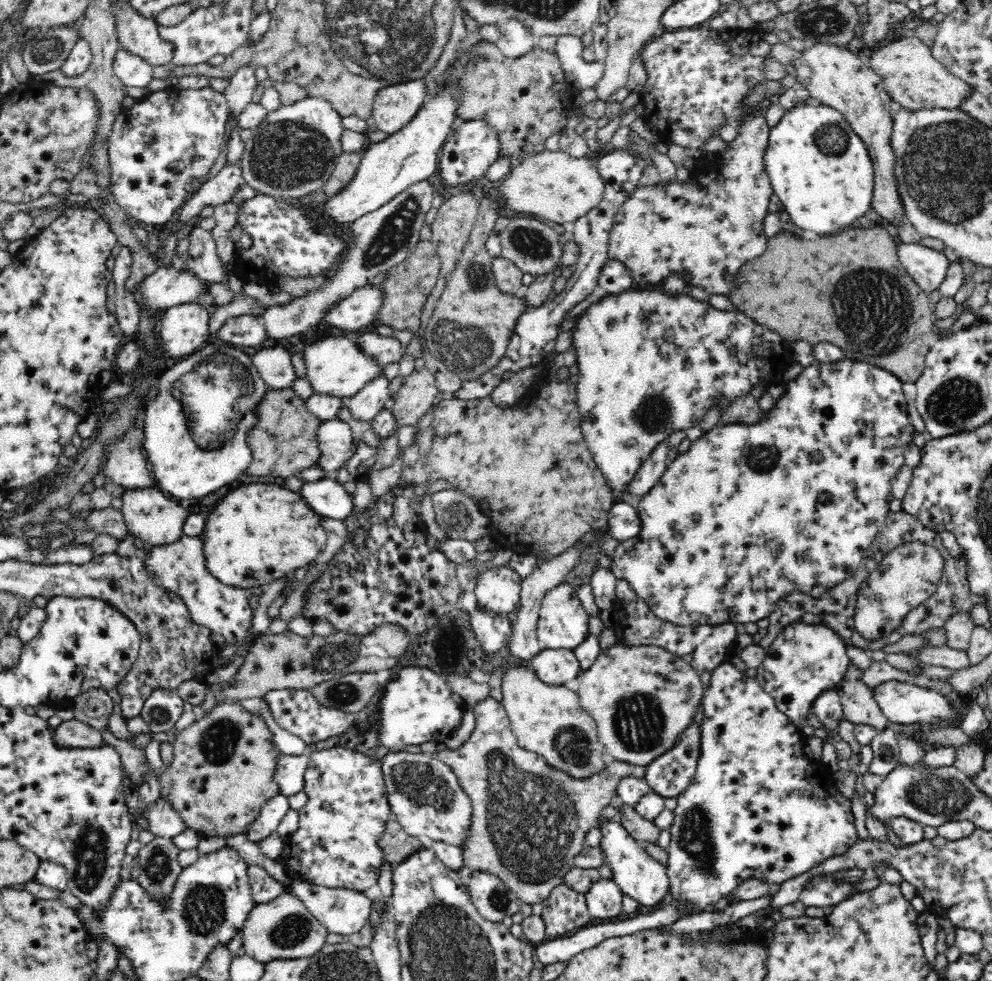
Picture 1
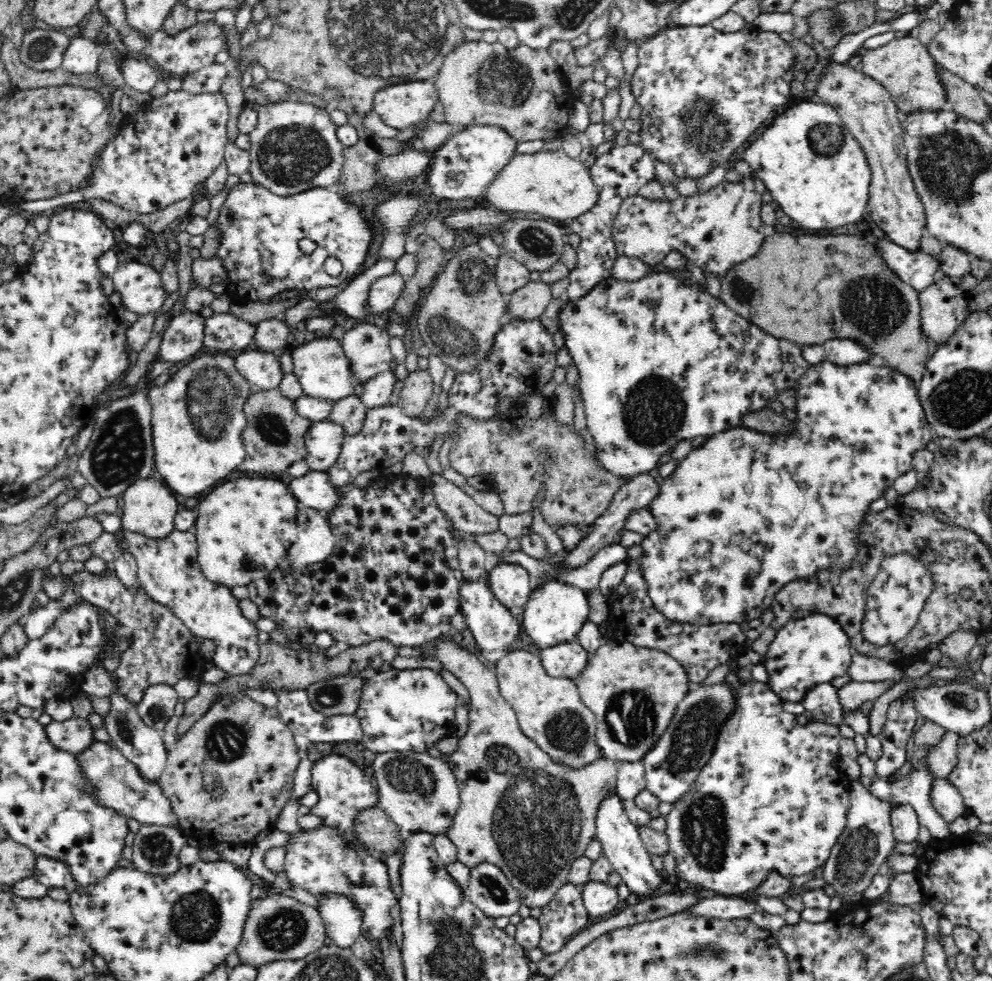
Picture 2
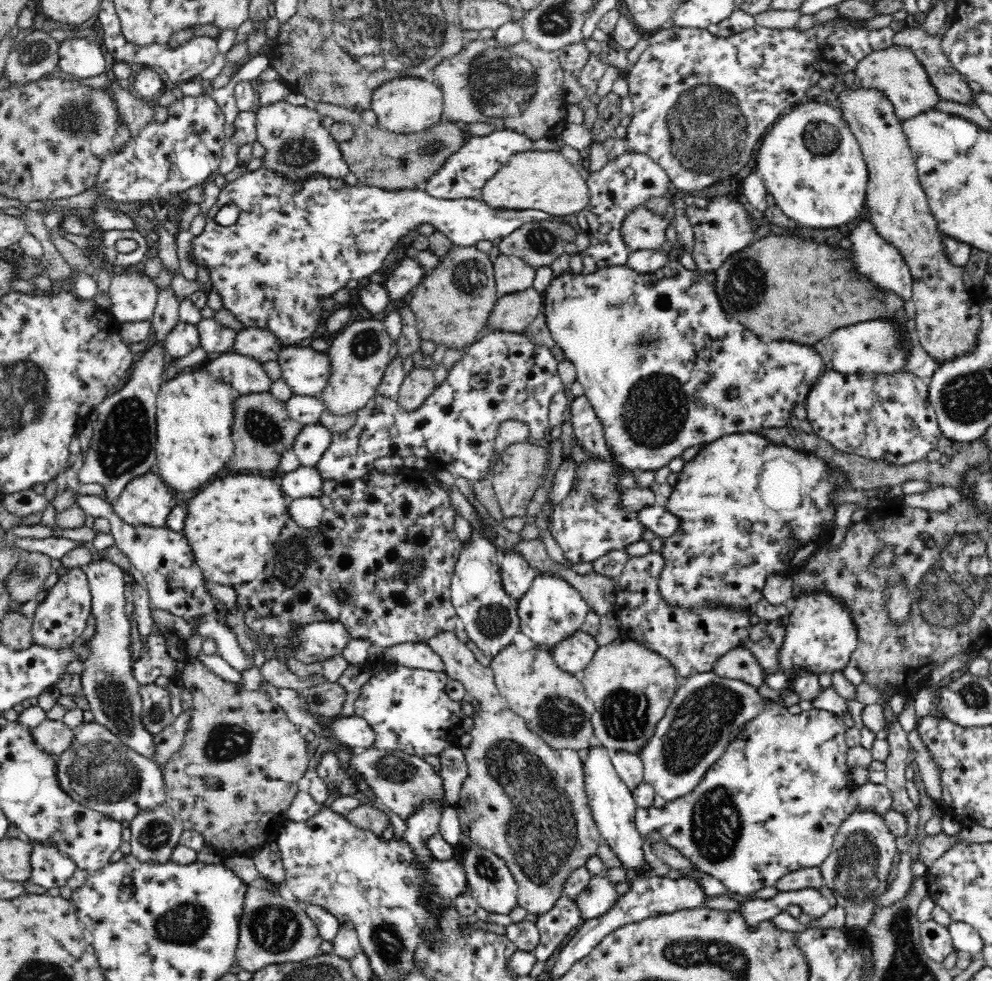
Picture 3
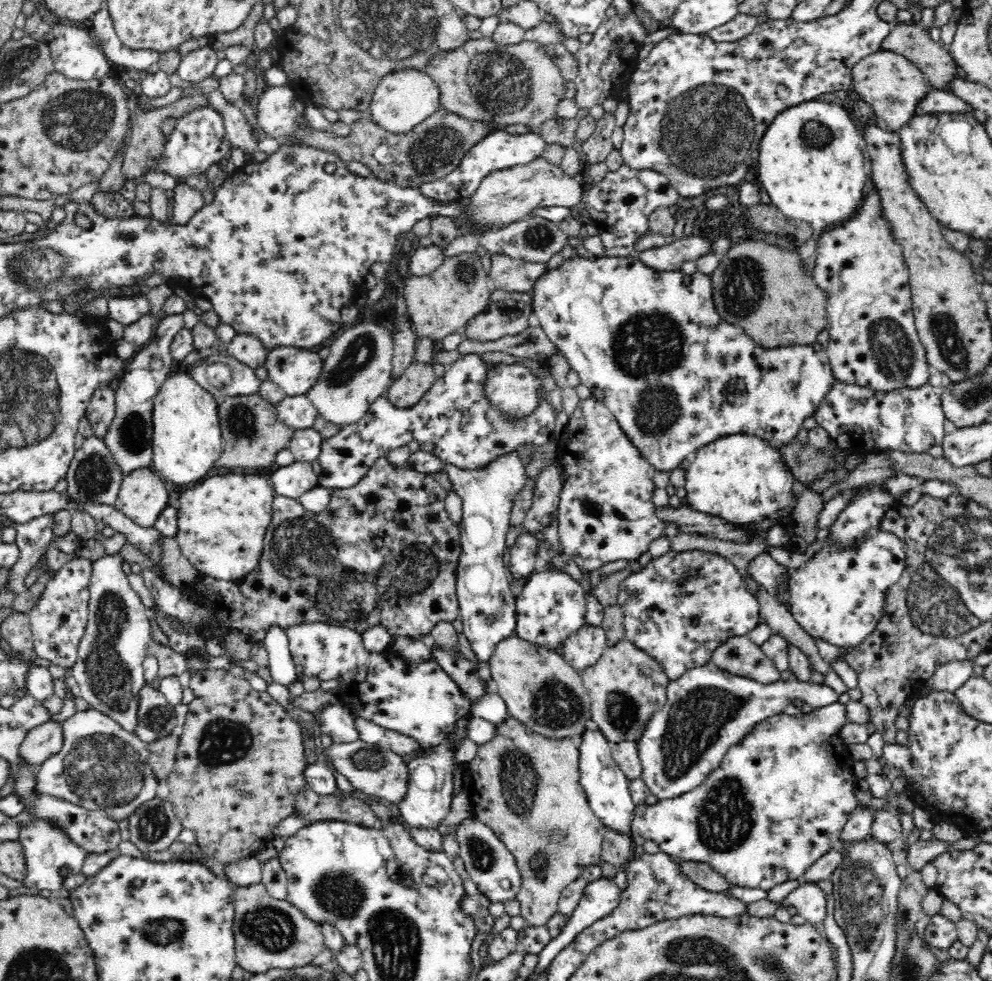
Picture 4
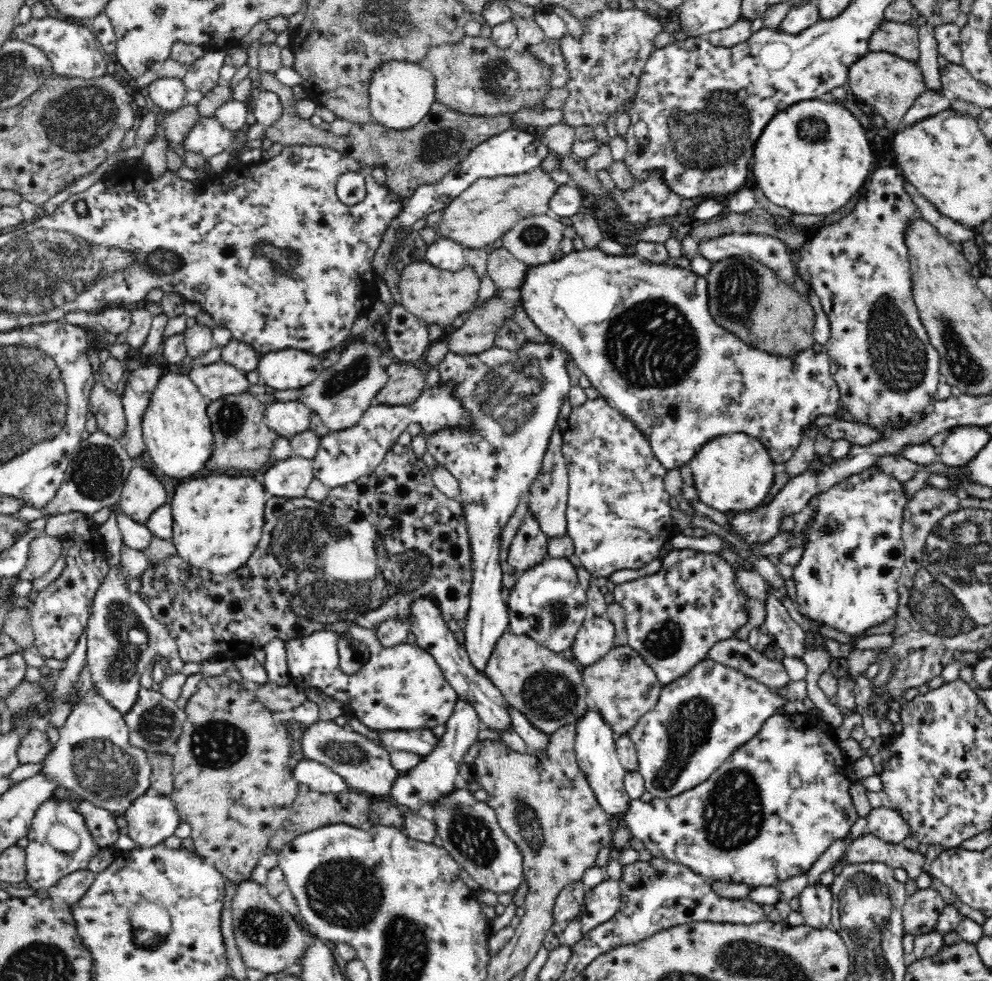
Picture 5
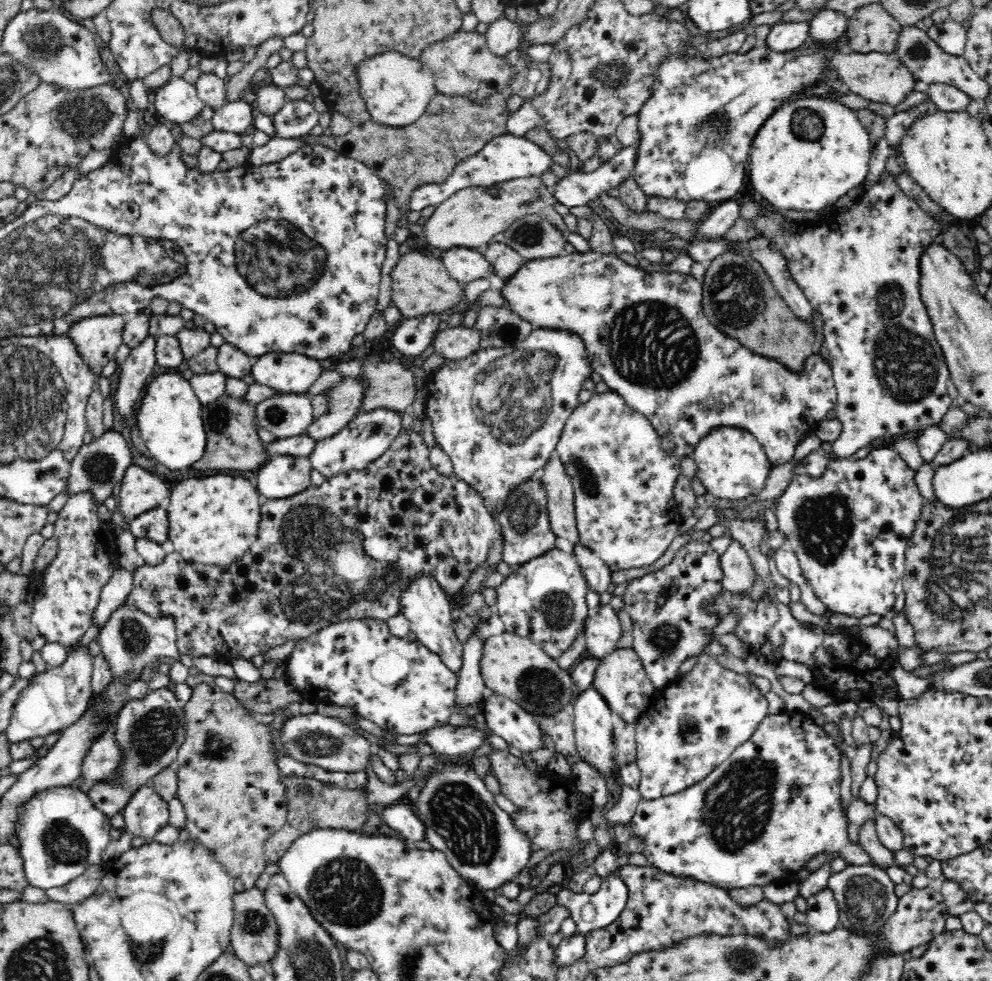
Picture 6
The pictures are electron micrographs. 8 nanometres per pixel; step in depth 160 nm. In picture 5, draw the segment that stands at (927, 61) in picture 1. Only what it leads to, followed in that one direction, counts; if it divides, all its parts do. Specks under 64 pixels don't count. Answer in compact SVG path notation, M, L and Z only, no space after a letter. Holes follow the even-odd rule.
M872 52L865 54L849 68L846 84L852 98L869 109L876 110L889 131L898 132L907 110L927 89L922 69L916 63L892 53Z

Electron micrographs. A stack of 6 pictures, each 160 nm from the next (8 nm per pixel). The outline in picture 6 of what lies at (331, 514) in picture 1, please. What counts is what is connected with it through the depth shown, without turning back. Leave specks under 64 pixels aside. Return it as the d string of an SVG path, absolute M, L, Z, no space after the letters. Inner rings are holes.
M271 455L256 472L258 492L263 499L288 498L311 486L312 466L309 458Z

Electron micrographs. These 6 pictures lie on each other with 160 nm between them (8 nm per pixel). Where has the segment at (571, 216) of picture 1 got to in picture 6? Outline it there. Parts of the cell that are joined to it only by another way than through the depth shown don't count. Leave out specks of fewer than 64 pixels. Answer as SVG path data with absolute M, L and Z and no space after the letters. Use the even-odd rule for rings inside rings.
M540 176L516 178L497 183L495 186L469 186L439 204L423 226L423 230L428 244L433 249L450 250L462 246L481 250L496 234L503 233L519 218L534 214L554 223L567 236L569 232L563 217L554 211L554 203L552 192L542 183Z

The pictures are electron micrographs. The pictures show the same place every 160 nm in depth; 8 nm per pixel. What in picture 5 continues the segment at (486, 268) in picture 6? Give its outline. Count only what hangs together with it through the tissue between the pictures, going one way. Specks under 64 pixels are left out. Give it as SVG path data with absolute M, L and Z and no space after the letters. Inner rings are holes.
M438 236L427 246L424 261L442 270L460 270L467 264L466 249L454 240Z

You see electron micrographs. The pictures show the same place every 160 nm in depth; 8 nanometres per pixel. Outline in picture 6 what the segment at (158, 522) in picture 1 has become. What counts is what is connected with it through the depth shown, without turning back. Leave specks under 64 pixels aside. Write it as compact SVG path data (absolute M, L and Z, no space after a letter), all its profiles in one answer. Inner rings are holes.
M130 466L121 484L119 508L128 521L160 506L168 498L166 484L140 466Z

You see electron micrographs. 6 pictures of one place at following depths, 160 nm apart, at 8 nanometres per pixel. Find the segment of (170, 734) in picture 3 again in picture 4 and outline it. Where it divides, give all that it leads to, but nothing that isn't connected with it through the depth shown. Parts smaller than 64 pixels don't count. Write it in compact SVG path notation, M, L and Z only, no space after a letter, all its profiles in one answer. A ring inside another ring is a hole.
M170 733L147 743L149 752L148 762L154 771L155 778L159 781L166 780L173 770L179 738L180 736Z

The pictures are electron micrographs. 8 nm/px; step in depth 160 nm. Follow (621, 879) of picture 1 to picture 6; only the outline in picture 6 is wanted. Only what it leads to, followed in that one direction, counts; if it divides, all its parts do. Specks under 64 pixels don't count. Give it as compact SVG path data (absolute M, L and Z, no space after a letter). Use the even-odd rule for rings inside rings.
M593 687L579 693L571 709L574 715L574 738L580 759L594 767L606 779L606 783L610 779L613 779L613 783L614 780L618 781L622 763L615 750L615 741L612 734L614 724L612 724L612 711L610 711L608 703Z

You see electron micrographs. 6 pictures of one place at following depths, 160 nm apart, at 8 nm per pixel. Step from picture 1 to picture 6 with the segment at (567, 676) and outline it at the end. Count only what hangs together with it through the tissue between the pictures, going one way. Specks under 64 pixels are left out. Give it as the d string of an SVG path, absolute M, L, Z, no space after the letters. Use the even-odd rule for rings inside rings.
M604 604L599 606L594 616L585 619L583 632L586 636L588 657L601 659L621 643L622 627L616 612Z

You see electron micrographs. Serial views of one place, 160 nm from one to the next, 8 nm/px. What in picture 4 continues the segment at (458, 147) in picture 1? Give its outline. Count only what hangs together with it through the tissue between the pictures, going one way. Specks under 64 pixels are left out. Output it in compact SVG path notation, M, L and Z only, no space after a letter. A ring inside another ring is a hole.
M498 129L474 144L468 152L465 152L460 164L450 174L432 182L425 182L419 186L419 189L422 194L434 200L468 200L474 196L483 178L494 171L509 169L510 166L528 164L544 152L545 144L546 142L539 136L538 132L512 136L512 134L506 134L506 132Z

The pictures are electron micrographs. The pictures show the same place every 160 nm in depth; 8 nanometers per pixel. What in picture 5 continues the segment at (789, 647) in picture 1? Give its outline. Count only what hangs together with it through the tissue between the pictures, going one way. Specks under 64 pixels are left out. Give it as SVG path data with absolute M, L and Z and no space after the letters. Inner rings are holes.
M871 464L871 468L860 472L860 474L854 474L854 476L850 476L850 478L846 478L844 482L835 484L826 492L817 494L816 497L818 499L817 509L809 521L809 533L807 534L805 551L803 552L802 558L799 559L798 564L793 567L793 573L790 577L795 583L795 598L798 604L798 611L800 611L800 615L808 618L813 623L817 622L817 624L830 625L832 628L852 637L860 636L860 634L864 634L864 632L873 626L878 626L896 616L899 606L897 582L902 574L902 569L905 567L905 542L903 541L901 531L902 512L906 508L908 498L906 498L906 494L904 494L902 483L888 474L883 474L880 470L877 470L873 464Z

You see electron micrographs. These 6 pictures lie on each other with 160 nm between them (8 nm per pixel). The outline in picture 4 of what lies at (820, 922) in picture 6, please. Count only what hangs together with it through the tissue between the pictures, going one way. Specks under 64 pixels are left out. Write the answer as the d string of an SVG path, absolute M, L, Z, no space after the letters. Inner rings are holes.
M817 884L799 885L777 904L786 908L795 906L797 914L805 918L808 924L823 922L826 916L826 896Z

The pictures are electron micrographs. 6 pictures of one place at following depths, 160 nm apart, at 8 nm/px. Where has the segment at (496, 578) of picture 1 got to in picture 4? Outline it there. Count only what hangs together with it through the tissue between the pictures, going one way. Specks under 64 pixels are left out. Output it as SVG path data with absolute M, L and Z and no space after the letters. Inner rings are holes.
M532 532L522 533L510 547L507 571L510 572L514 581L527 580L531 574L535 573L536 552L538 552L538 539L532 535Z

